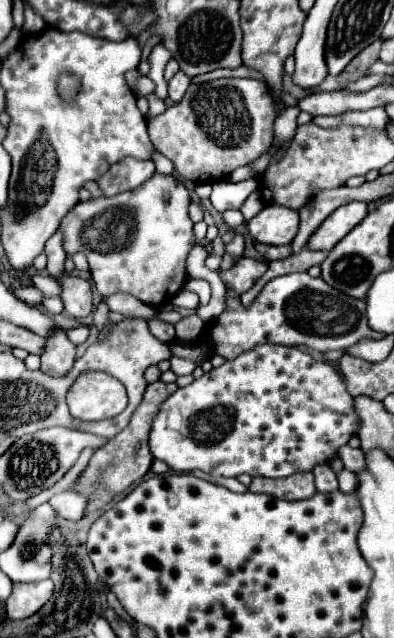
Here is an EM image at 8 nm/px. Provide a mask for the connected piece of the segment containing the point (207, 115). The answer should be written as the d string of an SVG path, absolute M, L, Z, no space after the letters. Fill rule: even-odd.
M218 79L210 83L192 83L180 103L168 107L162 115L148 121L148 135L152 145L166 155L176 171L190 181L226 179L234 169L256 161L264 155L274 139L274 119L276 109L270 97L268 85L256 79Z

